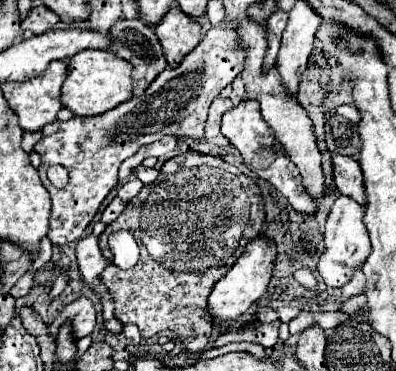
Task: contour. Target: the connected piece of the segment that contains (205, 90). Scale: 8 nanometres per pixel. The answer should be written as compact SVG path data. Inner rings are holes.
M212 26L202 42L192 52L188 52L176 68L166 68L162 74L158 74L158 78L146 88L142 96L134 96L106 114L74 116L64 126L64 130L56 130L40 138L34 150L42 158L38 168L40 180L52 196L52 216L48 230L52 244L64 246L82 238L102 200L116 186L120 164L136 154L144 144L158 142L162 136L172 134L198 140L204 138L208 108L220 90L232 84L232 80L242 72L242 62L244 54L238 46L236 26ZM52 164L62 164L72 174L72 184L64 188L52 186L46 176L46 170Z

